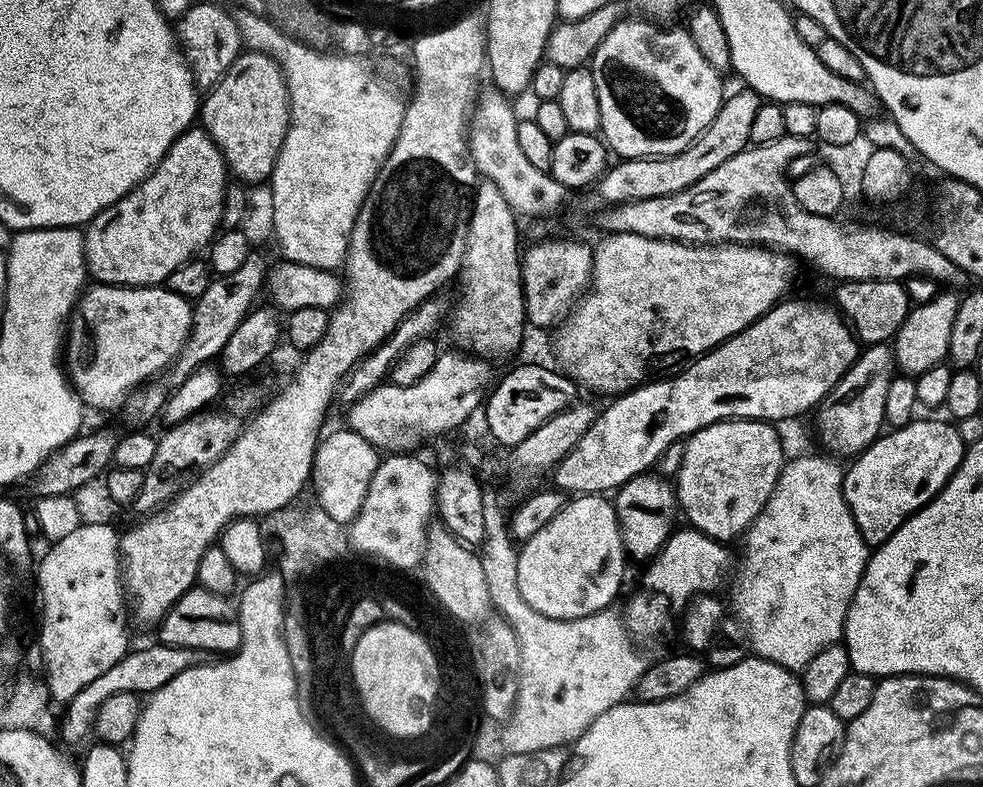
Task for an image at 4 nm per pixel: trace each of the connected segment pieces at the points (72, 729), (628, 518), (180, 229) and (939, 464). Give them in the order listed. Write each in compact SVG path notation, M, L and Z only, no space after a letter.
M153 642L152 645L129 651L119 662L106 670L105 674L94 678L90 685L83 687L65 705L64 716L60 722L60 736L68 744L76 744L91 733L97 716L98 706L113 694L134 693L144 696L161 689L171 678L182 674L187 668L201 663L202 653L197 648L170 647L168 644Z
M643 472L641 476L630 478L621 488L615 489L614 507L625 553L631 559L633 556L636 560L651 562L672 535L672 523L676 516L678 520L678 501L673 485L659 474Z
M203 127L187 128L172 143L167 154L145 180L134 186L121 200L114 202L109 208L103 208L96 217L88 221L83 229L84 258L91 279L121 288L163 285L168 275L182 266L182 262L193 259L211 245L222 224L225 187L229 180L230 173L216 143Z
M914 418L904 428L891 429L877 437L866 451L855 457L845 469L843 494L852 517L865 541L870 546L881 544L905 523L913 513L926 505L948 484L954 470L964 457L964 444L957 425L945 420Z

